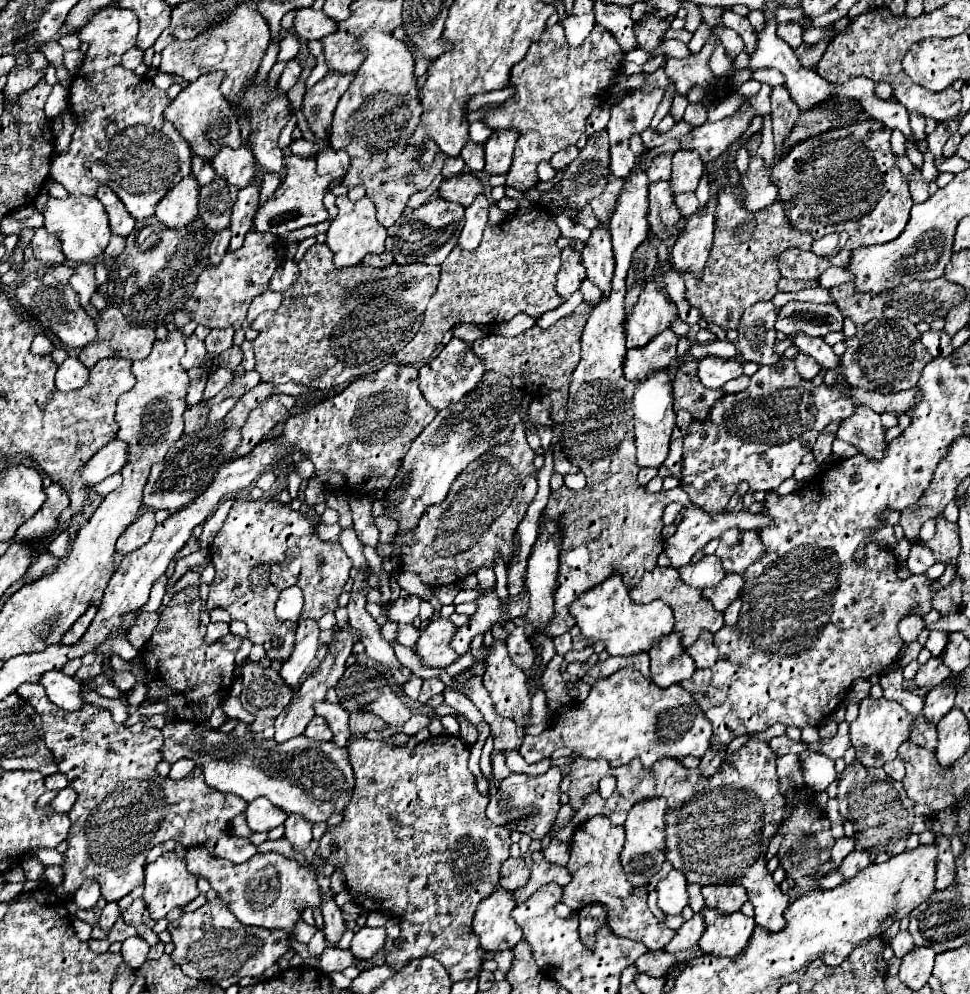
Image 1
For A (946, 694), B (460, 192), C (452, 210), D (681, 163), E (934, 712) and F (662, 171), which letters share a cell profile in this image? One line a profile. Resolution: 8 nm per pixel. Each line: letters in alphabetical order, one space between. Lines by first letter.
A E
B
C
D
F

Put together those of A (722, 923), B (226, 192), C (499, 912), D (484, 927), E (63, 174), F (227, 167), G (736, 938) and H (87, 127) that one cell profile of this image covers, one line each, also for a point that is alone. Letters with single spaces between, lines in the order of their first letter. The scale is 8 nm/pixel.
A G
B
C D
E H
F

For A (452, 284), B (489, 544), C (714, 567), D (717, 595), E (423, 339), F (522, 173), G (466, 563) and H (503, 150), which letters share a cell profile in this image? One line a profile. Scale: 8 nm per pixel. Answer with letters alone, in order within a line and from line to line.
A E
B G
C
D
F
H

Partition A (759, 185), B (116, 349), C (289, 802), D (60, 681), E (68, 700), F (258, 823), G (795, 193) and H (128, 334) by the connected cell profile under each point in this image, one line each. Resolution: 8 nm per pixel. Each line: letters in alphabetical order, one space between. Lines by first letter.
A
B H
C
D E
F
G

